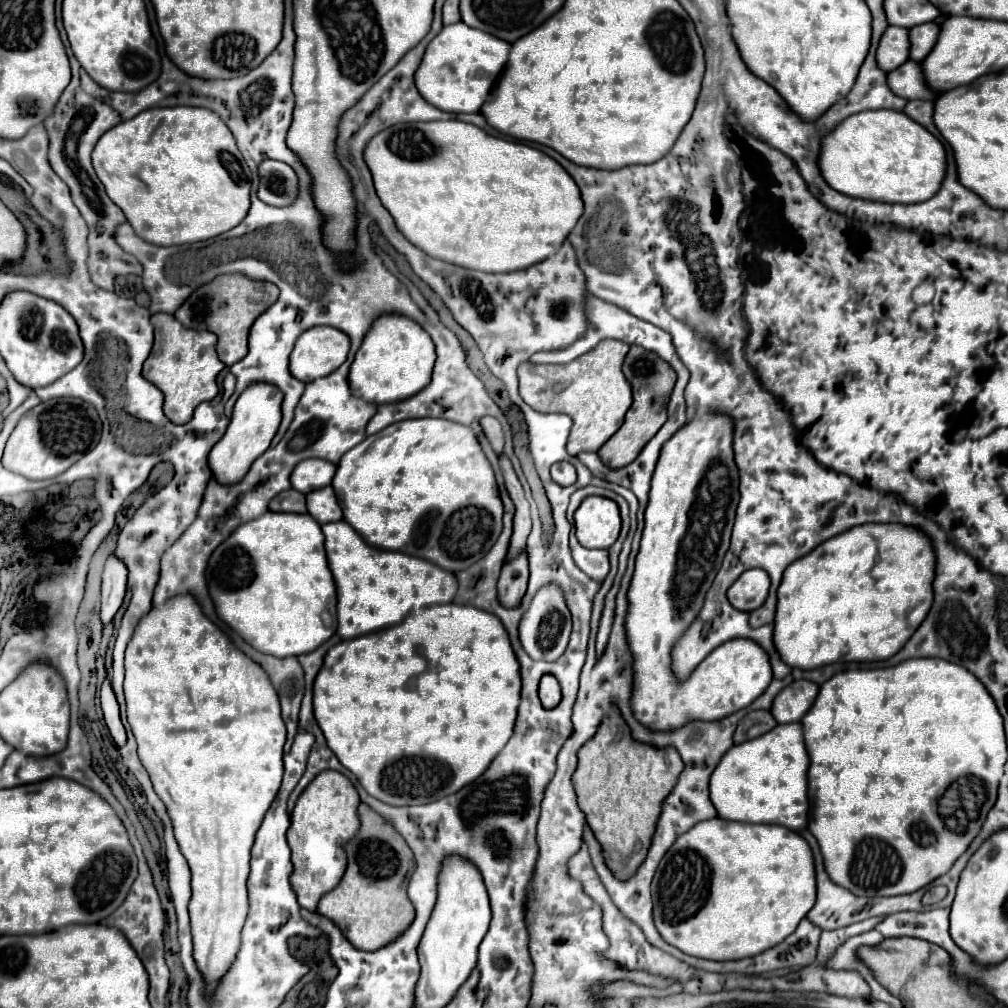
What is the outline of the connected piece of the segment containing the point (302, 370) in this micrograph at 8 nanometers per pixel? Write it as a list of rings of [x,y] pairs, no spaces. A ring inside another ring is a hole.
[[[310,328],[296,340],[290,354],[290,374],[308,384],[334,372],[348,356],[350,340],[336,328]]]

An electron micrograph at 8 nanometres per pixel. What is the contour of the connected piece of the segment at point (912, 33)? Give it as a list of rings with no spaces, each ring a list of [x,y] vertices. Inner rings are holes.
[[[934,22],[910,28],[908,30],[908,36],[910,36],[910,60],[922,62],[926,58],[926,54],[934,48],[938,32],[940,32],[940,26],[934,24]]]

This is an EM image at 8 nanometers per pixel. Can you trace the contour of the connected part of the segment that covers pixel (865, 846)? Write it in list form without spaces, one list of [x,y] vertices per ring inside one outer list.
[[[910,658],[892,668],[882,670],[848,670],[832,676],[828,682],[820,686],[818,698],[814,706],[802,718],[804,742],[810,756],[808,768],[808,798],[812,806],[812,814],[808,821],[808,830],[818,840],[826,874],[834,884],[850,890],[858,896],[900,896],[912,894],[942,874],[946,874],[958,856],[966,852],[970,842],[978,836],[988,810],[996,802],[998,782],[1004,772],[1006,762],[1006,742],[1004,742],[1004,726],[994,700],[984,690],[982,682],[974,678],[966,668],[938,660],[938,658]]]

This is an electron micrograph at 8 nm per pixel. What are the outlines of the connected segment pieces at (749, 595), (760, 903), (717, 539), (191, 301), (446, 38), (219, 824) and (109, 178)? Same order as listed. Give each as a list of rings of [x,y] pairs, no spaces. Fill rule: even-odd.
[[[760,568],[746,570],[730,586],[728,602],[742,612],[752,612],[764,604],[764,600],[768,596],[768,588],[770,588],[770,578],[764,570],[760,570]]]
[[[722,818],[698,822],[678,836],[664,854],[652,880],[654,924],[660,936],[684,954],[706,960],[742,960],[756,956],[792,934],[798,922],[816,902],[814,860],[808,842],[784,828],[772,824],[742,824]]]
[[[702,414],[694,422],[682,426],[662,448],[660,460],[656,464],[650,488],[650,502],[646,508],[646,526],[640,540],[640,550],[636,556],[634,576],[628,588],[628,614],[624,620],[626,642],[632,652],[632,712],[634,718],[654,732],[668,732],[682,728],[686,722],[702,720],[722,720],[732,712],[750,706],[772,682],[772,668],[768,654],[752,640],[730,640],[710,652],[702,664],[686,678],[678,680],[670,674],[670,640],[682,636],[684,618],[692,618],[696,610],[702,608],[704,596],[712,586],[716,572],[722,566],[722,558],[730,544],[730,532],[734,524],[738,494],[738,468],[734,464],[732,452],[732,422],[728,416]]]
[[[220,274],[218,278],[212,278],[210,282],[198,286],[190,298],[176,310],[176,318],[192,330],[210,330],[218,336],[216,352],[218,358],[226,364],[232,366],[240,362],[246,352],[248,352],[248,332],[254,320],[266,312],[276,300],[278,300],[278,286],[272,282],[262,282],[262,280],[250,280],[248,276],[242,274]]]
[[[464,22],[444,26],[442,32],[428,44],[414,74],[414,84],[428,104],[444,112],[478,112],[500,76],[508,60],[508,52],[508,42],[492,38],[482,30],[474,30]]]
[[[178,594],[178,598],[170,598],[170,602],[164,602],[162,606],[154,606],[146,616],[140,618],[128,648],[126,648],[126,678],[124,678],[124,694],[126,694],[126,706],[128,706],[128,722],[132,728],[132,734],[138,742],[138,756],[142,760],[142,766],[148,770],[150,780],[154,784],[156,794],[162,798],[162,802],[168,808],[168,814],[174,824],[174,834],[180,844],[180,850],[184,858],[188,860],[188,866],[192,870],[192,900],[188,904],[190,910],[190,924],[192,924],[192,942],[194,942],[194,962],[198,966],[198,972],[202,974],[206,982],[206,994],[214,992],[214,986],[222,980],[222,974],[230,968],[230,962],[234,962],[238,950],[240,950],[240,932],[248,914],[248,896],[246,896],[246,880],[250,872],[250,848],[254,842],[254,834],[258,826],[262,824],[262,818],[266,810],[270,808],[272,800],[276,798],[276,792],[282,782],[282,746],[286,742],[286,726],[280,716],[280,702],[278,694],[268,678],[268,674],[252,660],[248,658],[226,632],[222,632],[212,620],[208,620],[202,614],[202,608],[190,594]]]
[[[150,108],[98,140],[92,166],[134,232],[160,246],[214,238],[238,226],[250,208],[250,170],[228,126],[208,108]]]

